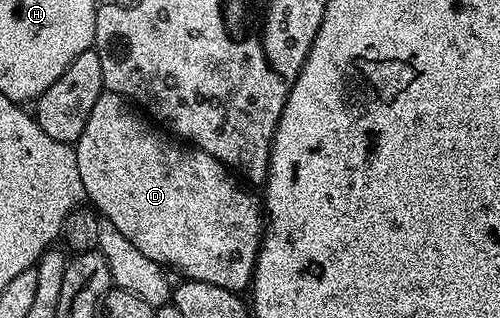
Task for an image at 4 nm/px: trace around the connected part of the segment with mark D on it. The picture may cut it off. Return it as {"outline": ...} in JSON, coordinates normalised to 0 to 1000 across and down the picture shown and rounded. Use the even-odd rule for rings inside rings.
{"outline":[[[210,283],[198,302],[198,314],[190,314],[190,340],[182,340],[182,365],[174,365],[174,390],[166,403],[166,428],[158,428],[158,440],[150,453],[154,500],[158,503],[158,553],[166,566],[172,626],[184,638],[196,676],[208,695],[230,704],[230,717],[238,717],[238,730],[246,730],[246,742],[254,742],[254,755],[262,755],[262,767],[270,767],[270,780],[278,780],[278,792],[286,792],[286,805],[294,805],[294,818],[310,818],[324,843],[348,836],[362,858],[362,868],[390,887],[438,893],[438,906],[454,906],[476,918],[496,915],[506,884],[506,846],[514,827],[514,796],[522,777],[522,742],[526,733],[524,638],[516,626],[512,635],[472,572],[476,563],[438,503],[430,503],[414,478],[396,472],[392,459],[364,453],[360,443],[348,440],[336,418],[300,393],[288,368],[282,368],[284,374],[272,371],[258,343],[262,343],[262,333],[252,311],[238,305],[230,289]]]}

